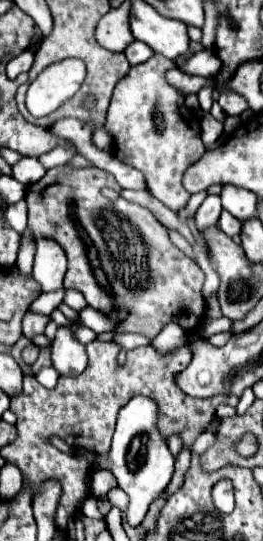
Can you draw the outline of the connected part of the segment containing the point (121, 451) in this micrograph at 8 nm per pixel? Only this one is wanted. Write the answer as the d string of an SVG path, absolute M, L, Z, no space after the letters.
M133 397L123 411L119 411L117 417L117 429L113 435L111 455L107 459L99 459L101 469L109 469L117 477L117 485L131 497L131 505L127 509L127 523L139 525L143 521L143 515L147 513L147 507L151 505L151 499L167 487L171 475L173 475L173 455L165 443L165 439L159 435L155 427L155 415L157 405L153 399L147 397Z

